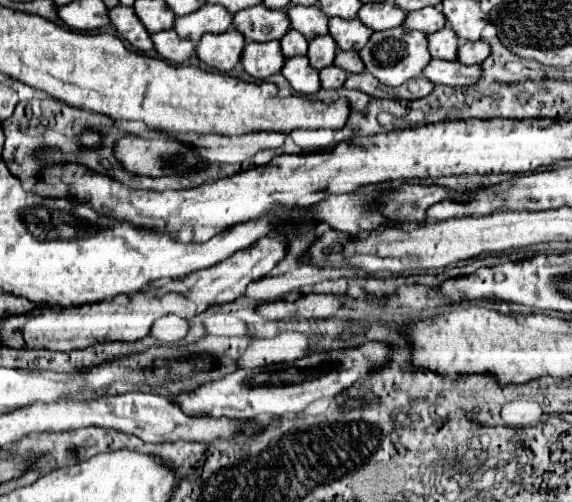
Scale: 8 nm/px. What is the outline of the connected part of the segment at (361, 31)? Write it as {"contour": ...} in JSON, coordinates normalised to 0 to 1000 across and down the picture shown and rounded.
{"contour":[[[589,34],[575,38],[575,70],[589,86],[589,98],[596,102],[610,102],[610,98],[628,102],[638,90],[638,78],[645,78],[645,66],[652,62],[631,54],[628,38],[617,38],[617,42],[589,38]]]}

